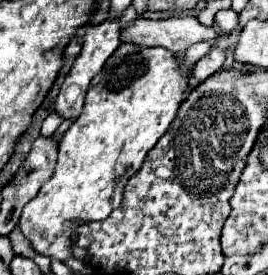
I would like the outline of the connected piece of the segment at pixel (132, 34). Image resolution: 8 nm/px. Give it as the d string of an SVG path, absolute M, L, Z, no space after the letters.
M139 17L121 29L121 41L143 45L143 47L163 47L173 53L185 51L197 41L215 43L219 33L215 29L203 27L197 17L171 17L161 21L151 21Z

